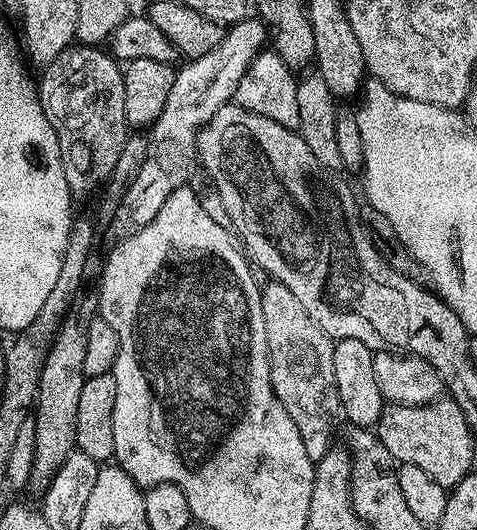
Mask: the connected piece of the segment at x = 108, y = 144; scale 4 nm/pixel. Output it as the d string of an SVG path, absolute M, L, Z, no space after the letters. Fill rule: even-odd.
M71 46L56 54L56 58L52 58L41 72L42 81L36 84L37 98L59 139L64 178L70 184L71 193L94 192L97 188L99 191L110 179L128 135L124 114L123 69L119 61L101 47Z

